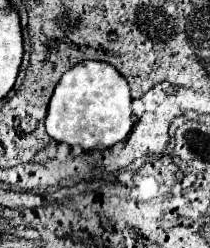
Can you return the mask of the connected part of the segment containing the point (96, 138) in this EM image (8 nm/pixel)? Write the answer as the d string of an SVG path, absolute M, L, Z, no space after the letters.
M82 61L62 75L54 95L48 103L48 113L44 119L46 133L56 143L66 143L68 147L110 149L112 145L124 141L132 129L130 119L130 89L126 79L102 61Z

